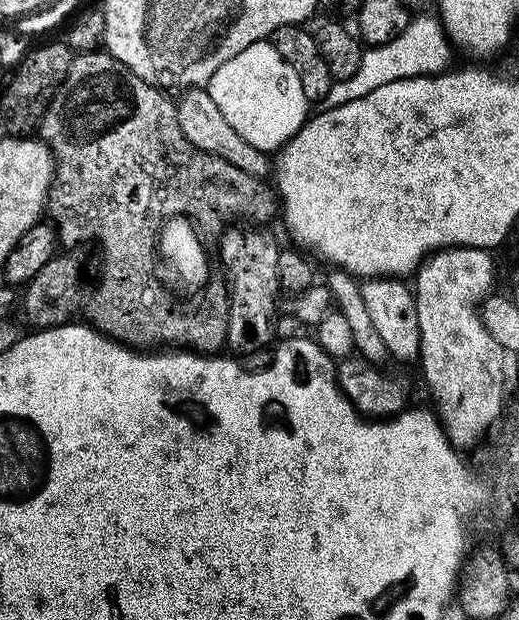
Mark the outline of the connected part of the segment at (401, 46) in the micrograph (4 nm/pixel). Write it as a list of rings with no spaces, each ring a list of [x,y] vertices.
[[[427,16],[412,17],[406,28],[393,40],[380,46],[367,46],[361,56],[361,64],[357,64],[357,72],[348,78],[332,81],[325,99],[326,105],[332,107],[349,104],[349,100],[369,96],[369,92],[373,92],[373,88],[381,88],[381,84],[393,84],[393,80],[426,78],[444,73],[452,65],[453,47],[438,17],[423,17]]]

